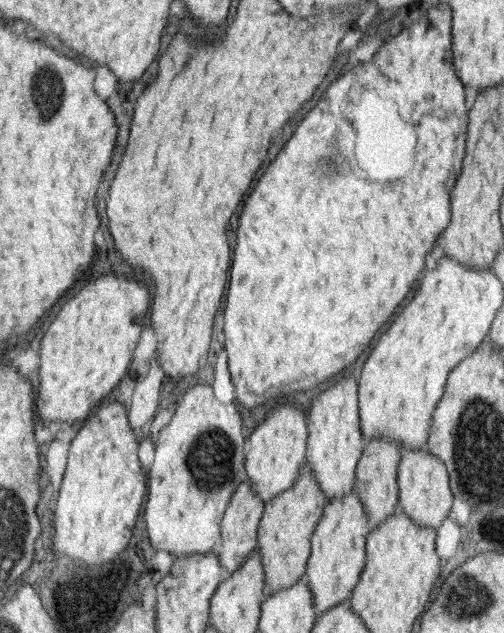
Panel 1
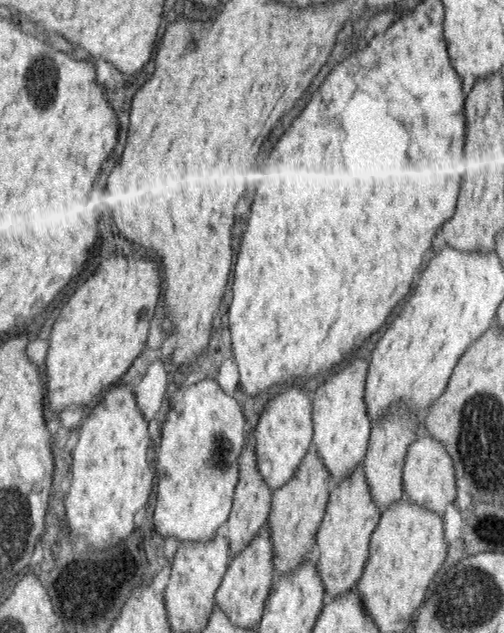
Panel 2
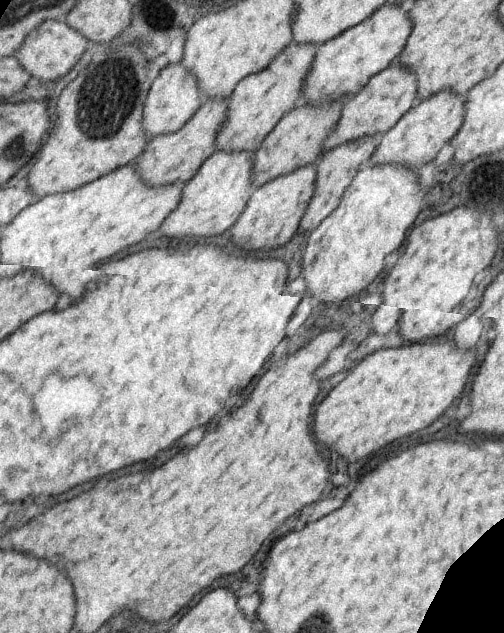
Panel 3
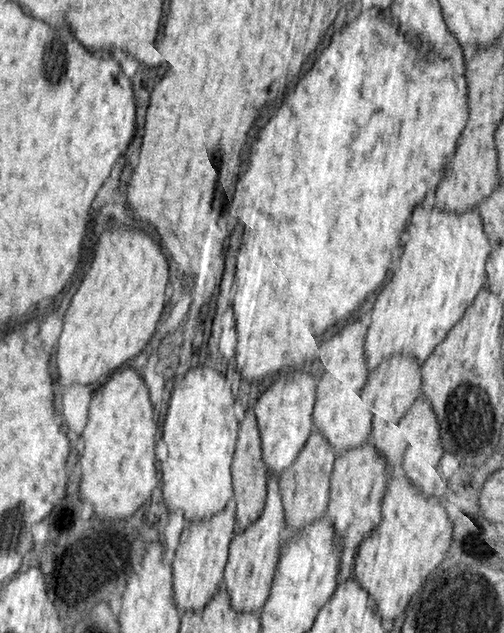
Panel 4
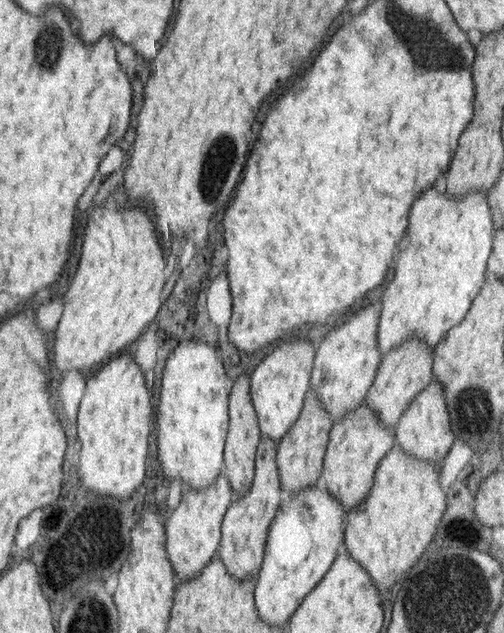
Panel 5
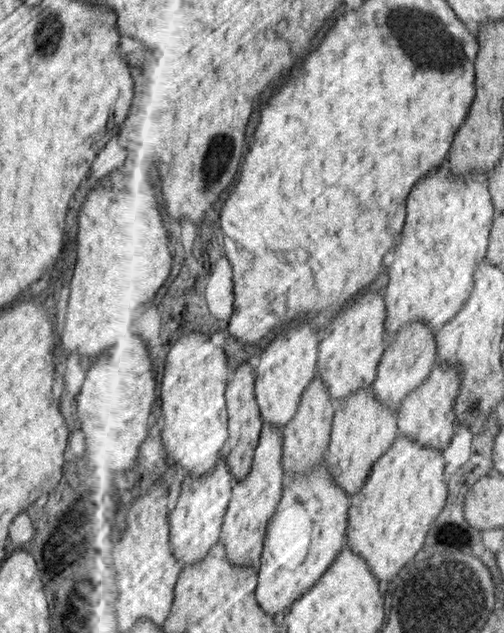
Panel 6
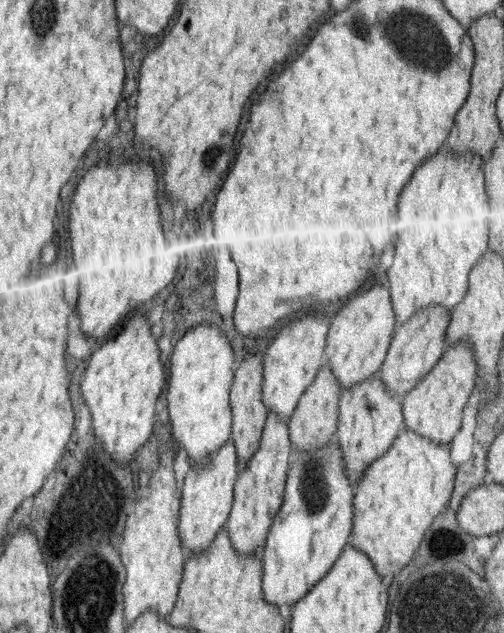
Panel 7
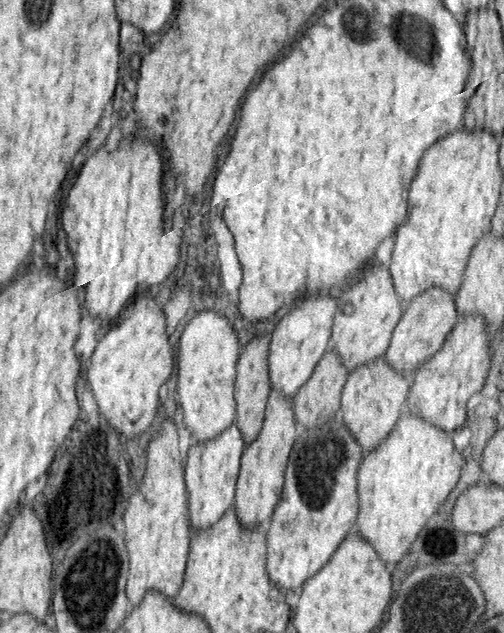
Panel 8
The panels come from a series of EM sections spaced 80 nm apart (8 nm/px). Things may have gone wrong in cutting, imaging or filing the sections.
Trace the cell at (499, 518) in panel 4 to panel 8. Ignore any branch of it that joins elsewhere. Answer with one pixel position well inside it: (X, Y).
(481, 508)

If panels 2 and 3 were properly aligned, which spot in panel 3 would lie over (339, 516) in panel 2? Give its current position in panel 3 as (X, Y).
(274, 102)

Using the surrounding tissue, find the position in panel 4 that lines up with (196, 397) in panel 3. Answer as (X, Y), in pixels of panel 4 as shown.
(261, 205)

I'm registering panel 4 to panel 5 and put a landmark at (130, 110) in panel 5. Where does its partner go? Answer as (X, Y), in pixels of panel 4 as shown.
(137, 111)

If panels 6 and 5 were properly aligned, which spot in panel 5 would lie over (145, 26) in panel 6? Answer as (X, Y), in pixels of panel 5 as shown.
(145, 27)

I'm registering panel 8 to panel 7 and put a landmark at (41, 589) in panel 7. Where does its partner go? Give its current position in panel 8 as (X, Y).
(44, 586)

